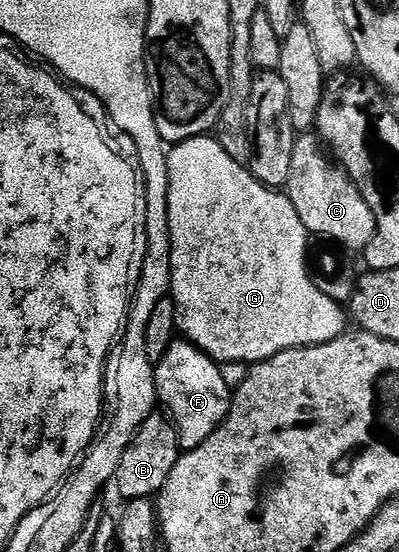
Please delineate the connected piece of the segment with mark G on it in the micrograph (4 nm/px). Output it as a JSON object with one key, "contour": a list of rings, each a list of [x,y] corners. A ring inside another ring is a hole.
{"contour":[[[200,135],[174,143],[168,153],[171,298],[177,310],[177,331],[221,365],[259,365],[265,359],[276,359],[280,351],[340,340],[347,331],[346,308],[315,289],[305,260],[311,236],[288,194],[265,187],[215,137]]]}

